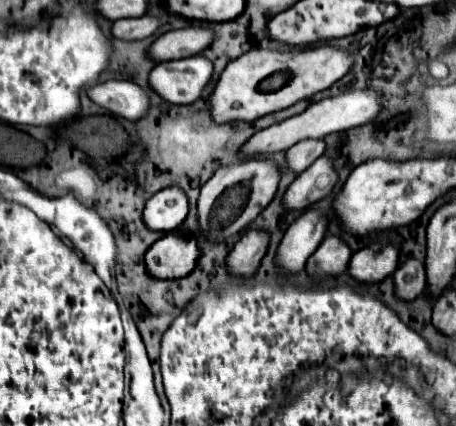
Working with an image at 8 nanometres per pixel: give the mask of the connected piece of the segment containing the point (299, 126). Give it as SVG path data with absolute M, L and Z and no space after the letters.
M356 89L356 91L346 91L340 93L336 97L328 97L322 101L312 103L304 113L294 115L282 123L276 123L268 129L258 131L254 137L250 137L246 141L246 145L242 147L244 155L252 155L252 153L276 153L276 151L286 151L292 145L296 145L302 139L320 139L326 137L330 133L338 133L338 131L348 131L354 127L362 127L366 123L372 123L382 111L382 95L378 89Z

